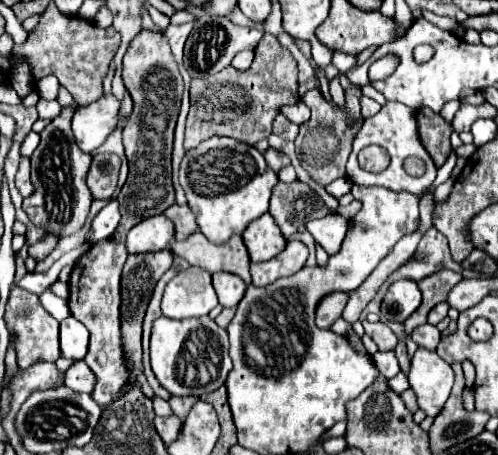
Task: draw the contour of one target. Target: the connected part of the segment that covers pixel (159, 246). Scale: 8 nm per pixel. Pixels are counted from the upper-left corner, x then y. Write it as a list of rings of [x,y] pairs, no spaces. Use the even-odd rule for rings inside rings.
[[[162,215],[140,221],[126,237],[128,253],[150,253],[162,251],[174,239],[174,225]]]

